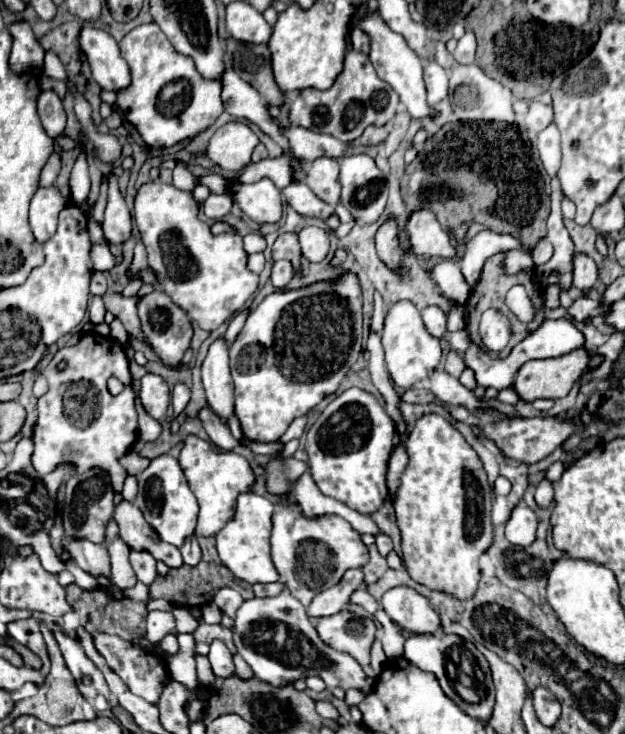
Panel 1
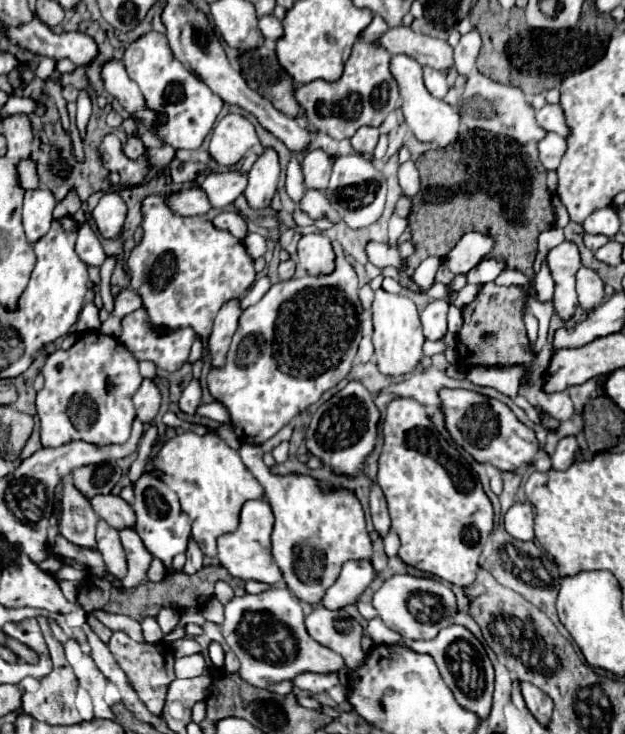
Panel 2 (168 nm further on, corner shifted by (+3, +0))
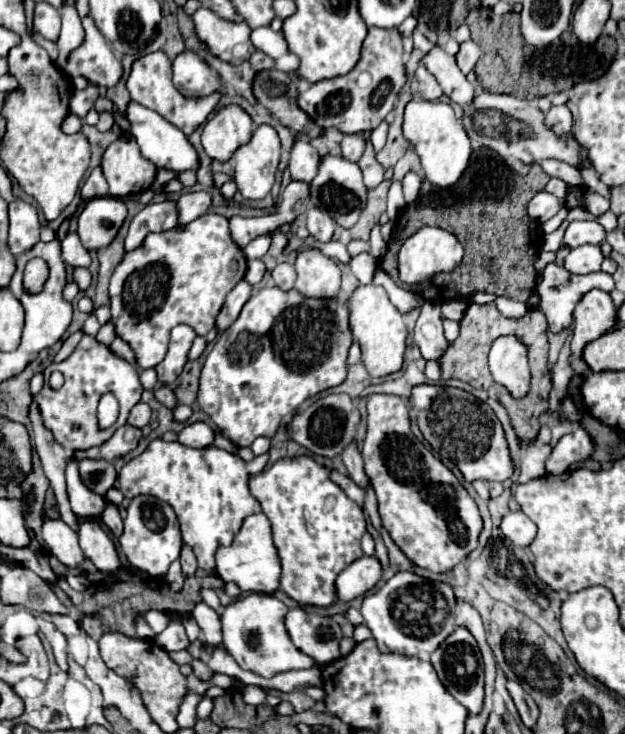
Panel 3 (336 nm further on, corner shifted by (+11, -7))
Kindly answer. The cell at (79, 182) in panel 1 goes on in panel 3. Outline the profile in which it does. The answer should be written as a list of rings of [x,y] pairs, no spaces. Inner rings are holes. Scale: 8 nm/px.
[[[87,86],[85,90],[75,90],[69,100],[69,114],[79,116],[81,120],[87,116],[87,112],[93,108],[93,102],[97,100],[97,88]]]

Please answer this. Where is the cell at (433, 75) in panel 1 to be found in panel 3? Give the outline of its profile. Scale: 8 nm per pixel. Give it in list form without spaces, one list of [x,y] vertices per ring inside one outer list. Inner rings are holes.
[[[425,66],[417,68],[413,82],[411,82],[411,92],[413,92],[413,96],[419,96],[423,100],[437,100],[443,94],[435,76],[429,74]]]

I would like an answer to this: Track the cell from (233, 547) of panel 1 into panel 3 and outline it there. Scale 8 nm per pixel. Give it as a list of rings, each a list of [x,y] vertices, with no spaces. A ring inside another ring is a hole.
[[[263,512],[247,516],[233,544],[227,548],[219,548],[215,554],[215,560],[217,560],[215,572],[219,574],[219,578],[223,582],[235,582],[243,592],[273,594],[279,588],[281,564],[279,564],[279,556],[271,540],[271,524]]]

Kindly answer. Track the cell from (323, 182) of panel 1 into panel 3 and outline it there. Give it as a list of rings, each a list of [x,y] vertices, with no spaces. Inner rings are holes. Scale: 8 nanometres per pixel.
[[[301,140],[295,142],[295,146],[291,150],[291,158],[289,158],[291,178],[301,180],[301,182],[311,182],[317,176],[319,162],[321,162],[321,158],[309,142],[301,142]]]

